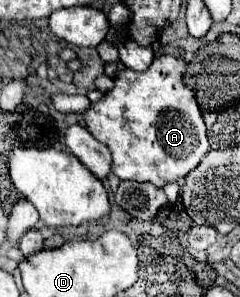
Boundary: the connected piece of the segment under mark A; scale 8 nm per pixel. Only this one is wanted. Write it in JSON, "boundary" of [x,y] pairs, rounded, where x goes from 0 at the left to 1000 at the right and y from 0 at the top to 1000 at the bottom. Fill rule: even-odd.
{"boundary":[[[650,189],[608,242],[492,236],[475,296],[350,377],[358,438],[467,512],[467,579],[500,606],[625,613],[683,633],[825,559],[875,505],[850,397],[817,323],[758,276],[775,209],[725,189]]]}

